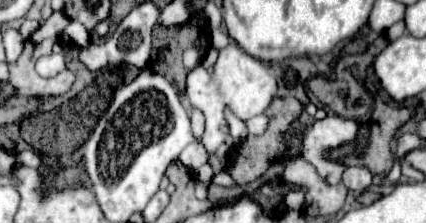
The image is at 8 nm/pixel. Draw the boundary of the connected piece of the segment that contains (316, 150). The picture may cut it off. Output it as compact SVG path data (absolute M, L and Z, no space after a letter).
M329 115L321 121L315 121L313 127L305 129L301 157L315 165L317 173L325 177L327 183L339 183L343 171L347 169L343 163L327 161L327 151L337 149L345 143L353 143L357 139L359 125L353 119L345 119L339 115Z

